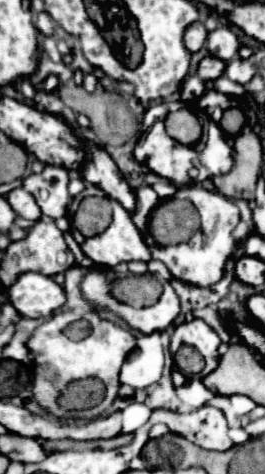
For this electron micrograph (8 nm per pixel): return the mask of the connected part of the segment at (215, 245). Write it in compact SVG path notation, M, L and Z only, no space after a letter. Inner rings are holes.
M195 186L179 188L175 198L187 198L195 204L195 208L201 214L201 228L193 234L189 242L183 242L183 244L175 244L175 246L151 244L149 246L151 256L155 260L161 260L175 278L183 278L195 286L213 286L223 278L225 264L233 256L233 250L237 248L233 230L239 224L239 208L227 196L219 192L209 192L205 188L195 188Z

